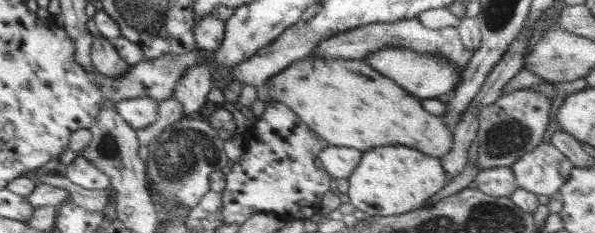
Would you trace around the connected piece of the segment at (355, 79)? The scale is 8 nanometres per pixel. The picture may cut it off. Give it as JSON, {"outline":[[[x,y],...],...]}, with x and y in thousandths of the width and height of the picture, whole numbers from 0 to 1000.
{"outline":[[[514,240],[506,258],[494,258],[481,296],[454,330],[447,361],[457,391],[461,433],[482,451],[524,562],[555,622],[612,652],[625,631],[672,614],[736,682],[756,657],[753,639],[761,618],[761,575],[748,515],[713,472],[703,425],[696,425],[689,399],[672,382],[659,339],[639,322],[635,305],[629,305],[605,258]]]}

